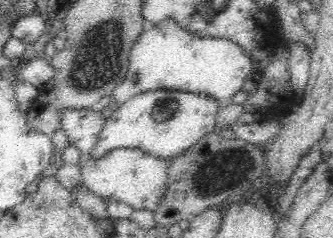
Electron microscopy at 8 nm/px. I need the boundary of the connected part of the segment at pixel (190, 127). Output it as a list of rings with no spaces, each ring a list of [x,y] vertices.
[[[161,91],[141,92],[113,111],[101,128],[95,146],[90,150],[93,160],[99,160],[106,152],[120,148],[140,148],[148,155],[168,162],[176,155],[199,142],[217,123],[221,103],[207,94]]]

